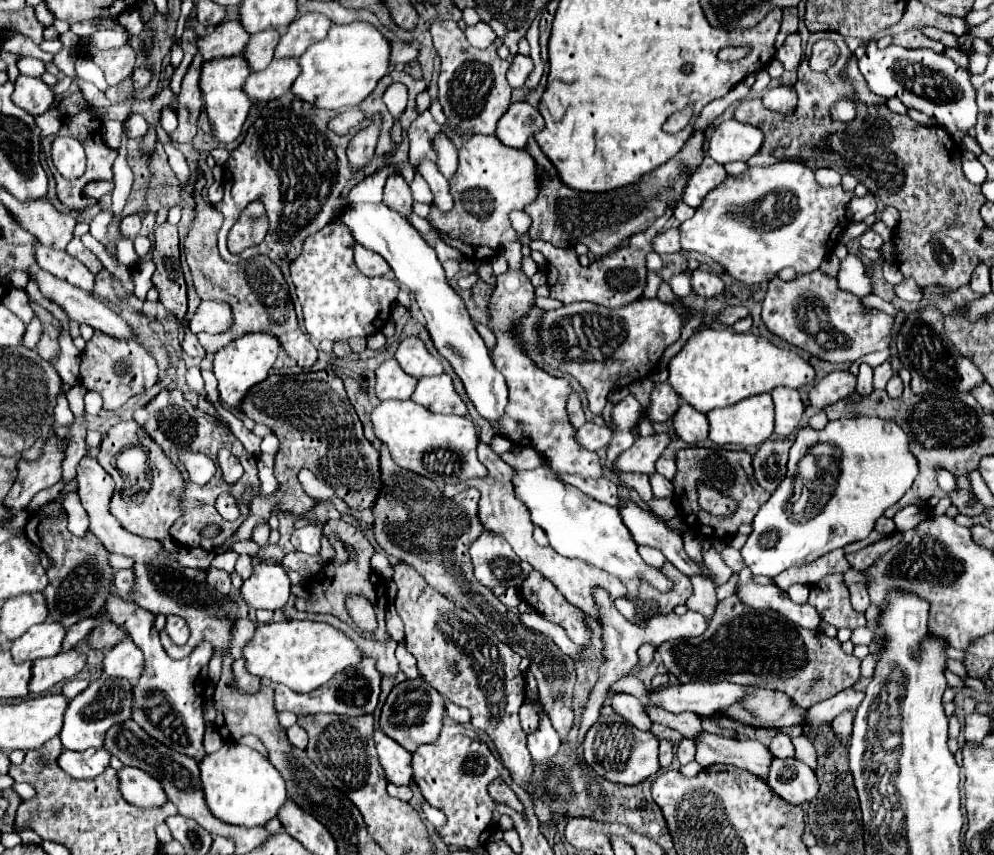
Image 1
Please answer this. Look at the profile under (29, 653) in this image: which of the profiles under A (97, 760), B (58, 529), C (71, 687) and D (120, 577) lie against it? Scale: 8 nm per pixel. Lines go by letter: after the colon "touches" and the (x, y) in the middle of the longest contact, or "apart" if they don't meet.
A: apart
B: touches (57, 622)
C: apart
D: apart

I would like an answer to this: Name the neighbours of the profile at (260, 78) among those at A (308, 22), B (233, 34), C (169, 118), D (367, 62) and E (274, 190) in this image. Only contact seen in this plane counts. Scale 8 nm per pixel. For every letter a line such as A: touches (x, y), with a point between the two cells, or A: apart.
A: touches (286, 57)
B: apart
C: apart
D: touches (296, 76)
E: touches (275, 99)

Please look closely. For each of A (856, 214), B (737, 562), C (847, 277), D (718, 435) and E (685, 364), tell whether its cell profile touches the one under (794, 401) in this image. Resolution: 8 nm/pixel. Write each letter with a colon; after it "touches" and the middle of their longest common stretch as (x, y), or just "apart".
A: apart
B: apart
C: apart
D: touches (773, 414)
E: touches (784, 386)

